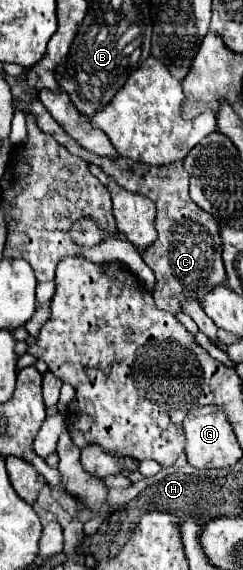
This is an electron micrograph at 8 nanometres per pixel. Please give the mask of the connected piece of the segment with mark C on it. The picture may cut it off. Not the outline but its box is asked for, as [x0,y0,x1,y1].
[18,93,226,315]

